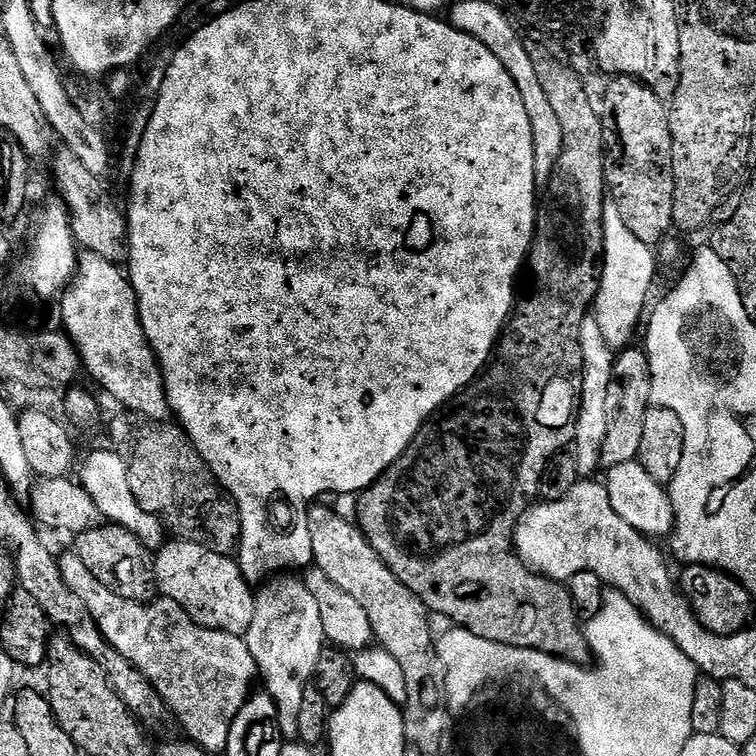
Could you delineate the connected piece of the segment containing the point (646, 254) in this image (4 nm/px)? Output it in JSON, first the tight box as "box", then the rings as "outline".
{"box":[594,203,658,350],"outline":[[[605,203],[604,259],[594,315],[598,326],[602,326],[602,334],[606,334],[606,342],[612,349],[623,350],[633,343],[632,335],[635,334],[639,324],[641,327],[642,317],[649,307],[648,291],[656,280],[656,264],[658,265],[658,256],[653,245],[642,242],[642,238],[634,238],[630,226],[622,222],[622,214],[618,214],[616,203]]]}

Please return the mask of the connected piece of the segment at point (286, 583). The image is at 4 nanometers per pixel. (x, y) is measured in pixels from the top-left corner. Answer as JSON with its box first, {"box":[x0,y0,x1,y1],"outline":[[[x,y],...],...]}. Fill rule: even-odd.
{"box":[246,574,326,738],"outline":[[[284,574],[269,579],[255,593],[254,622],[250,622],[250,630],[246,633],[259,679],[264,679],[263,691],[268,693],[278,710],[280,733],[285,738],[296,738],[299,734],[298,716],[303,690],[310,678],[315,677],[318,662],[326,651],[318,602],[314,602],[314,594],[306,590],[303,579],[296,577],[295,580],[292,576],[295,575]]]}

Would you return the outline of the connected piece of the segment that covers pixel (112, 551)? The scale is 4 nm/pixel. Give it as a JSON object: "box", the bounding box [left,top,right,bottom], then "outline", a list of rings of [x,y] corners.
{"box":[74,522,157,602],"outline":[[[104,522],[94,528],[88,528],[75,537],[74,551],[82,562],[102,582],[102,586],[110,586],[114,594],[127,600],[151,602],[157,599],[156,561],[153,553],[130,530],[120,528],[116,523]]]}

